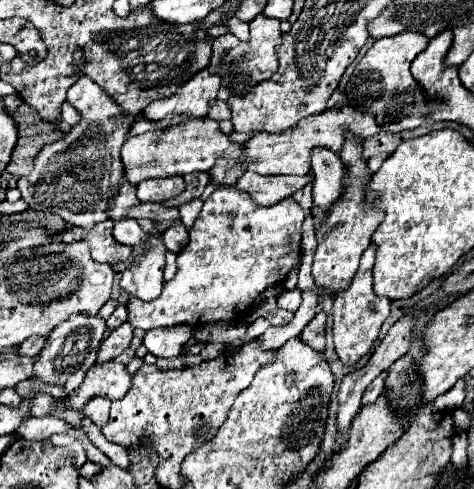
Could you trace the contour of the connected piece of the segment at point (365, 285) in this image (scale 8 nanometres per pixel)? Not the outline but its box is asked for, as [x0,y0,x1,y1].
[332,242,390,366]

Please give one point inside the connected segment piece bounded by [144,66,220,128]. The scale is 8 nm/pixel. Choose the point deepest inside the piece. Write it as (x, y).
(193, 96)

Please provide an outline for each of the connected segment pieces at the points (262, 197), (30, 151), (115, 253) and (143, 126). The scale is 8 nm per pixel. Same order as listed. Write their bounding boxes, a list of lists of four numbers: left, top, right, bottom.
[[234,170,310,206],[6,102,62,178],[76,218,132,264],[128,119,157,138]]

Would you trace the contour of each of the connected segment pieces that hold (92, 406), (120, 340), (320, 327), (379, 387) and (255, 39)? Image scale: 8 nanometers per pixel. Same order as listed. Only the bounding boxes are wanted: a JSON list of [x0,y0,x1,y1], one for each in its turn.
[[84,396,110,426],[96,322,132,364],[300,312,326,352],[362,372,386,404],[212,14,280,92]]

